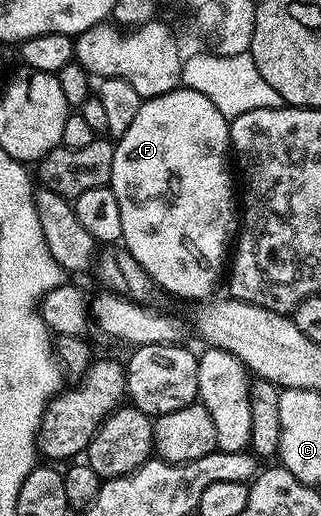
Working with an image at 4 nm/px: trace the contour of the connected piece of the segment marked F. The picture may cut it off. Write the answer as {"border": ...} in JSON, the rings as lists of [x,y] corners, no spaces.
{"border":[[[182,85],[164,95],[144,99],[141,109],[137,109],[137,117],[133,117],[129,129],[125,129],[123,136],[115,143],[113,173],[109,186],[117,197],[118,207],[121,208],[122,246],[141,265],[141,269],[145,269],[145,273],[156,288],[164,287],[169,294],[176,295],[179,299],[210,300],[216,294],[215,286],[218,285],[219,278],[222,275],[224,278],[225,268],[229,263],[229,248],[233,243],[233,228],[237,223],[237,187],[236,184],[235,187],[231,184],[231,171],[227,168],[230,151],[231,129],[228,119],[219,112],[217,105],[213,105],[213,101],[209,101],[209,97],[201,97],[201,93]]]}

